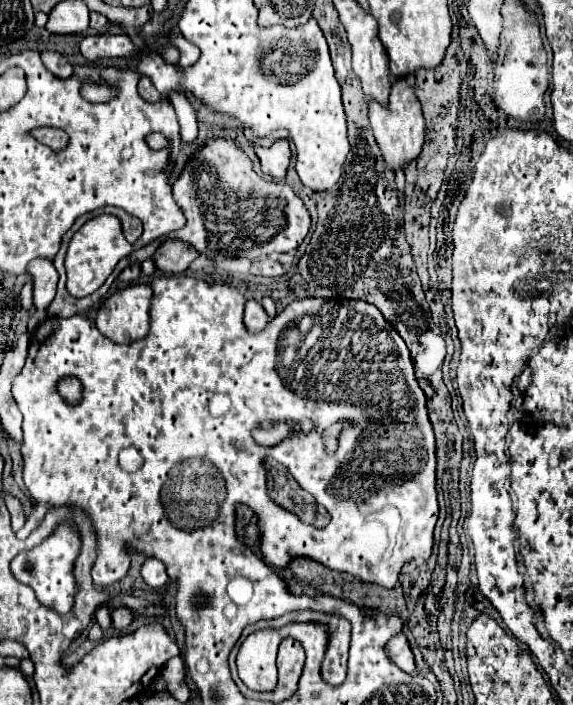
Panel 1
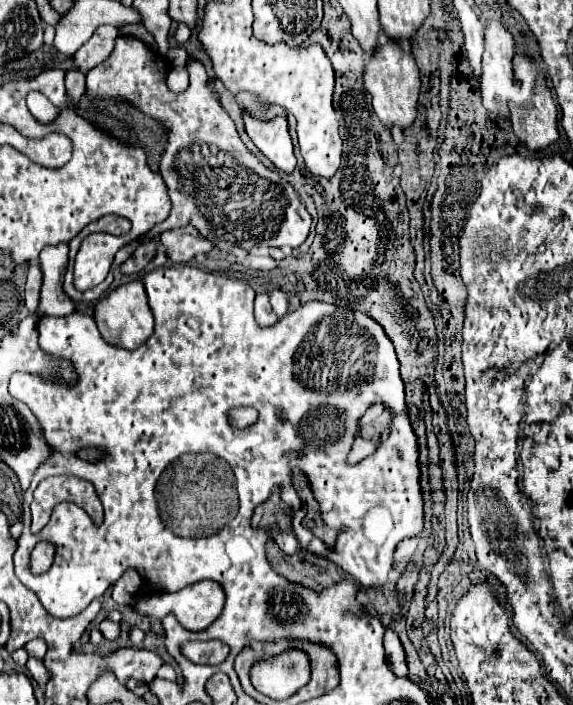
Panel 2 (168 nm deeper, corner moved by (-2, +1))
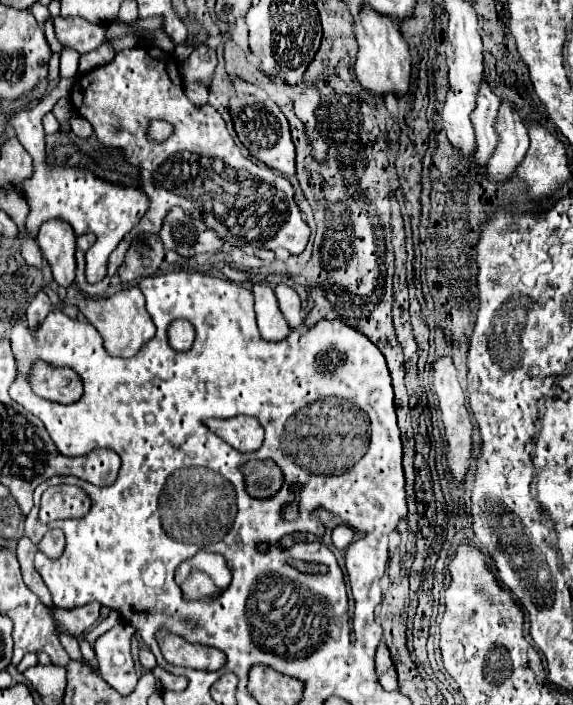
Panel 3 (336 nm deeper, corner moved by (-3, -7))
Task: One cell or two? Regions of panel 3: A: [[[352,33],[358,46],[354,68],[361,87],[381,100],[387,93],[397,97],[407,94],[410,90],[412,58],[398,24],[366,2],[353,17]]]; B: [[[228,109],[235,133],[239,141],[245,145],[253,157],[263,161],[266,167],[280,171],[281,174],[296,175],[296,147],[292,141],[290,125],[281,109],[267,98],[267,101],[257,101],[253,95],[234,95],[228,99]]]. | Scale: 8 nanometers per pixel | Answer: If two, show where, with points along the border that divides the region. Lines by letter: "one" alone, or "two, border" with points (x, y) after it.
A: one
B: one

